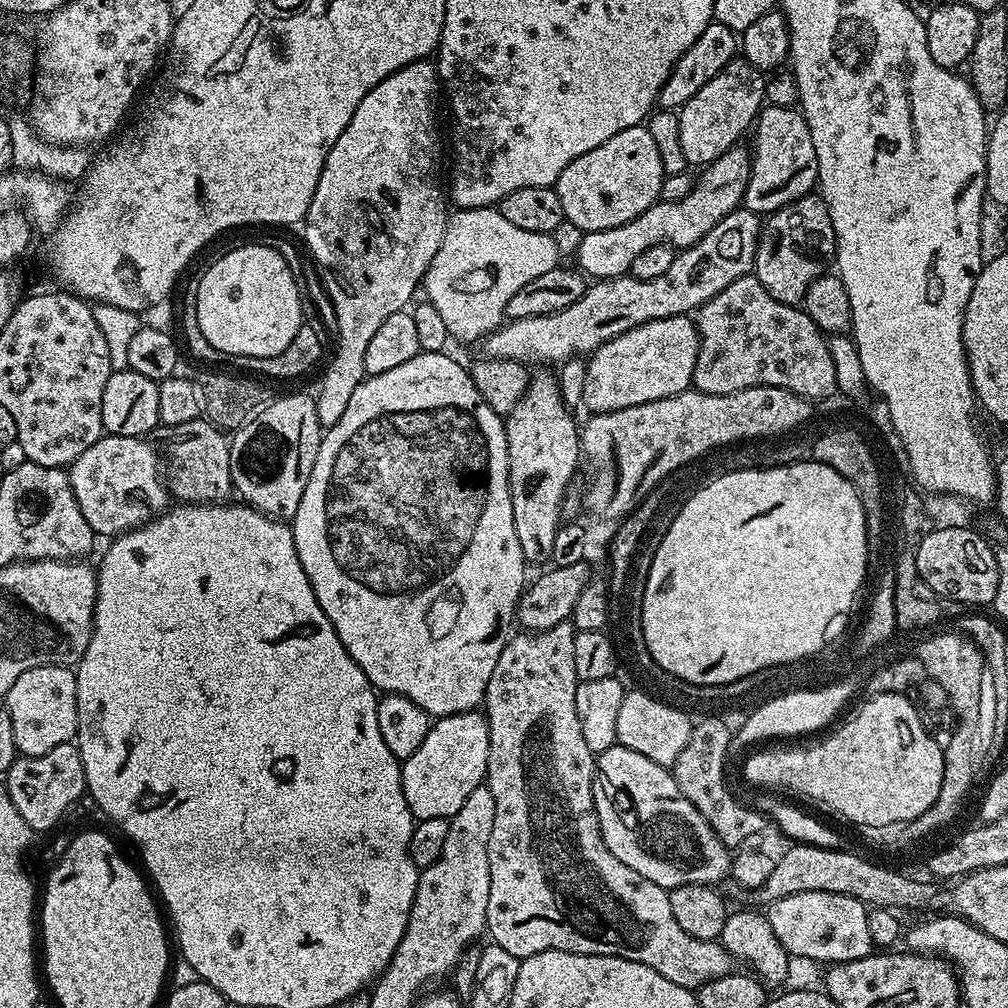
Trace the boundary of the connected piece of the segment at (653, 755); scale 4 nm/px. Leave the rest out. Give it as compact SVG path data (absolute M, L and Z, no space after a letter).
M625 691L622 698L622 707L618 709L618 734L616 743L626 746L630 750L638 750L638 754L646 754L650 762L658 762L665 766L671 766L676 763L678 754L686 750L686 742L690 742L694 720L689 713L682 708L675 708L673 704L665 704L663 699L651 696L648 692Z

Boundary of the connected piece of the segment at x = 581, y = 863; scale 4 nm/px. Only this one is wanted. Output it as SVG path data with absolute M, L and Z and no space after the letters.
M565 622L550 630L541 632L521 631L521 636L513 635L498 658L498 666L494 666L494 674L490 674L490 682L486 686L486 694L482 705L483 715L488 718L490 730L490 754L488 755L488 774L486 786L490 794L494 794L494 834L490 834L490 902L486 902L486 932L491 943L502 946L509 954L518 957L533 956L539 952L558 950L559 952L577 952L587 956L617 956L634 962L642 962L642 966L650 966L650 970L658 970L662 978L670 978L670 982L678 982L678 986L697 990L712 979L722 978L734 971L732 955L721 946L719 940L699 940L690 938L678 922L674 922L674 913L670 911L670 898L665 889L654 882L642 878L630 866L618 862L614 854L610 854L610 846L602 838L600 819L594 806L596 786L596 756L582 739L582 726L578 726L578 710L574 710L574 694L576 693L576 671L574 670L574 638L576 629Z

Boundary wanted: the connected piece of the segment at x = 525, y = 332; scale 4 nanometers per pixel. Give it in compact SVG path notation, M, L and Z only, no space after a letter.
M738 207L714 225L710 234L694 242L694 246L677 251L674 262L659 278L639 280L625 274L589 283L582 296L560 312L509 319L495 328L483 337L483 355L519 360L525 366L531 365L531 360L541 360L544 366L560 366L572 357L596 352L603 344L618 338L618 334L626 334L626 330L634 326L658 318L695 313L706 301L714 298L714 294L726 290L730 282L753 271L761 227L762 220L757 213Z

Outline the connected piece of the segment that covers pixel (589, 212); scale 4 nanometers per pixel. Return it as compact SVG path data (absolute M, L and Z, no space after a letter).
M637 126L618 130L618 134L614 134L614 138L606 138L602 146L594 146L594 150L582 154L582 158L574 158L574 162L570 162L566 170L562 170L554 187L558 199L562 202L564 219L586 233L617 228L638 218L638 214L642 214L650 205L660 200L664 178L662 157L658 154L658 146L654 143L654 138L650 138L647 127Z

